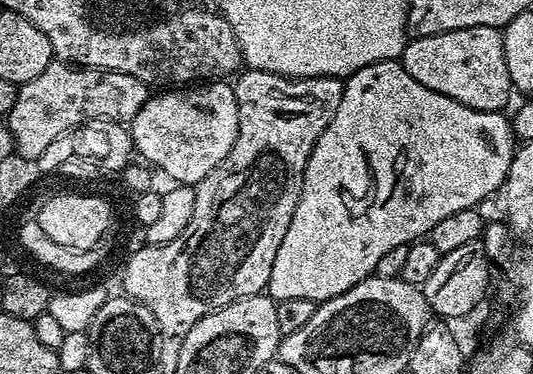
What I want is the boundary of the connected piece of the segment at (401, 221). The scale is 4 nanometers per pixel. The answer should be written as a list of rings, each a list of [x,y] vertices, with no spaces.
[[[396,59],[376,61],[372,65],[364,65],[356,73],[346,76],[340,97],[340,105],[336,105],[336,113],[332,121],[328,121],[328,129],[320,133],[312,153],[308,157],[308,165],[304,169],[304,181],[300,189],[300,201],[296,205],[296,213],[292,213],[292,225],[288,225],[288,233],[284,233],[284,241],[280,241],[280,249],[276,253],[276,262],[272,265],[272,277],[268,294],[271,299],[287,299],[288,297],[308,297],[316,305],[326,299],[336,297],[352,285],[370,278],[377,272],[380,257],[397,247],[407,246],[423,237],[429,236],[432,225],[451,213],[460,213],[460,209],[477,208],[490,194],[501,192],[502,185],[508,177],[508,165],[512,165],[512,157],[516,150],[514,128],[509,118],[505,119],[502,111],[477,111],[468,109],[468,105],[460,105],[452,97],[444,97],[444,93],[436,93],[428,89],[428,85],[420,85],[412,73],[402,68]]]

